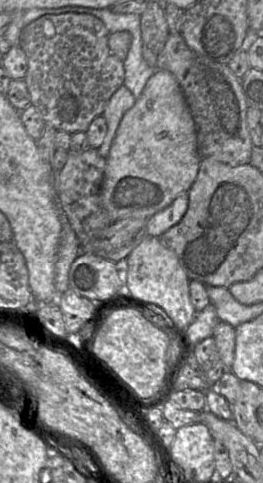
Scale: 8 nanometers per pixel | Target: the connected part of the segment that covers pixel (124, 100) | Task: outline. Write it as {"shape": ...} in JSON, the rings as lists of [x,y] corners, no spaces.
{"shape":[[[121,86],[109,99],[102,115],[106,120],[107,133],[97,152],[103,158],[109,154],[117,128],[124,114],[133,107],[136,99],[126,86]]]}

